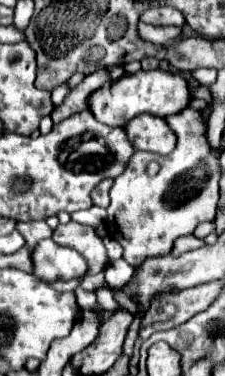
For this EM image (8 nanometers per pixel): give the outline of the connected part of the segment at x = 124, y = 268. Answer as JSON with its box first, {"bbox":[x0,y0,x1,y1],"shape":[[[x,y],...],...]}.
{"bbox":[104,259,134,289],"shape":[[[120,259],[120,261],[110,263],[108,269],[104,271],[104,275],[106,275],[106,281],[108,281],[112,287],[122,289],[122,287],[128,285],[128,281],[132,279],[132,275],[134,275],[134,267],[126,265],[126,261]]]}

